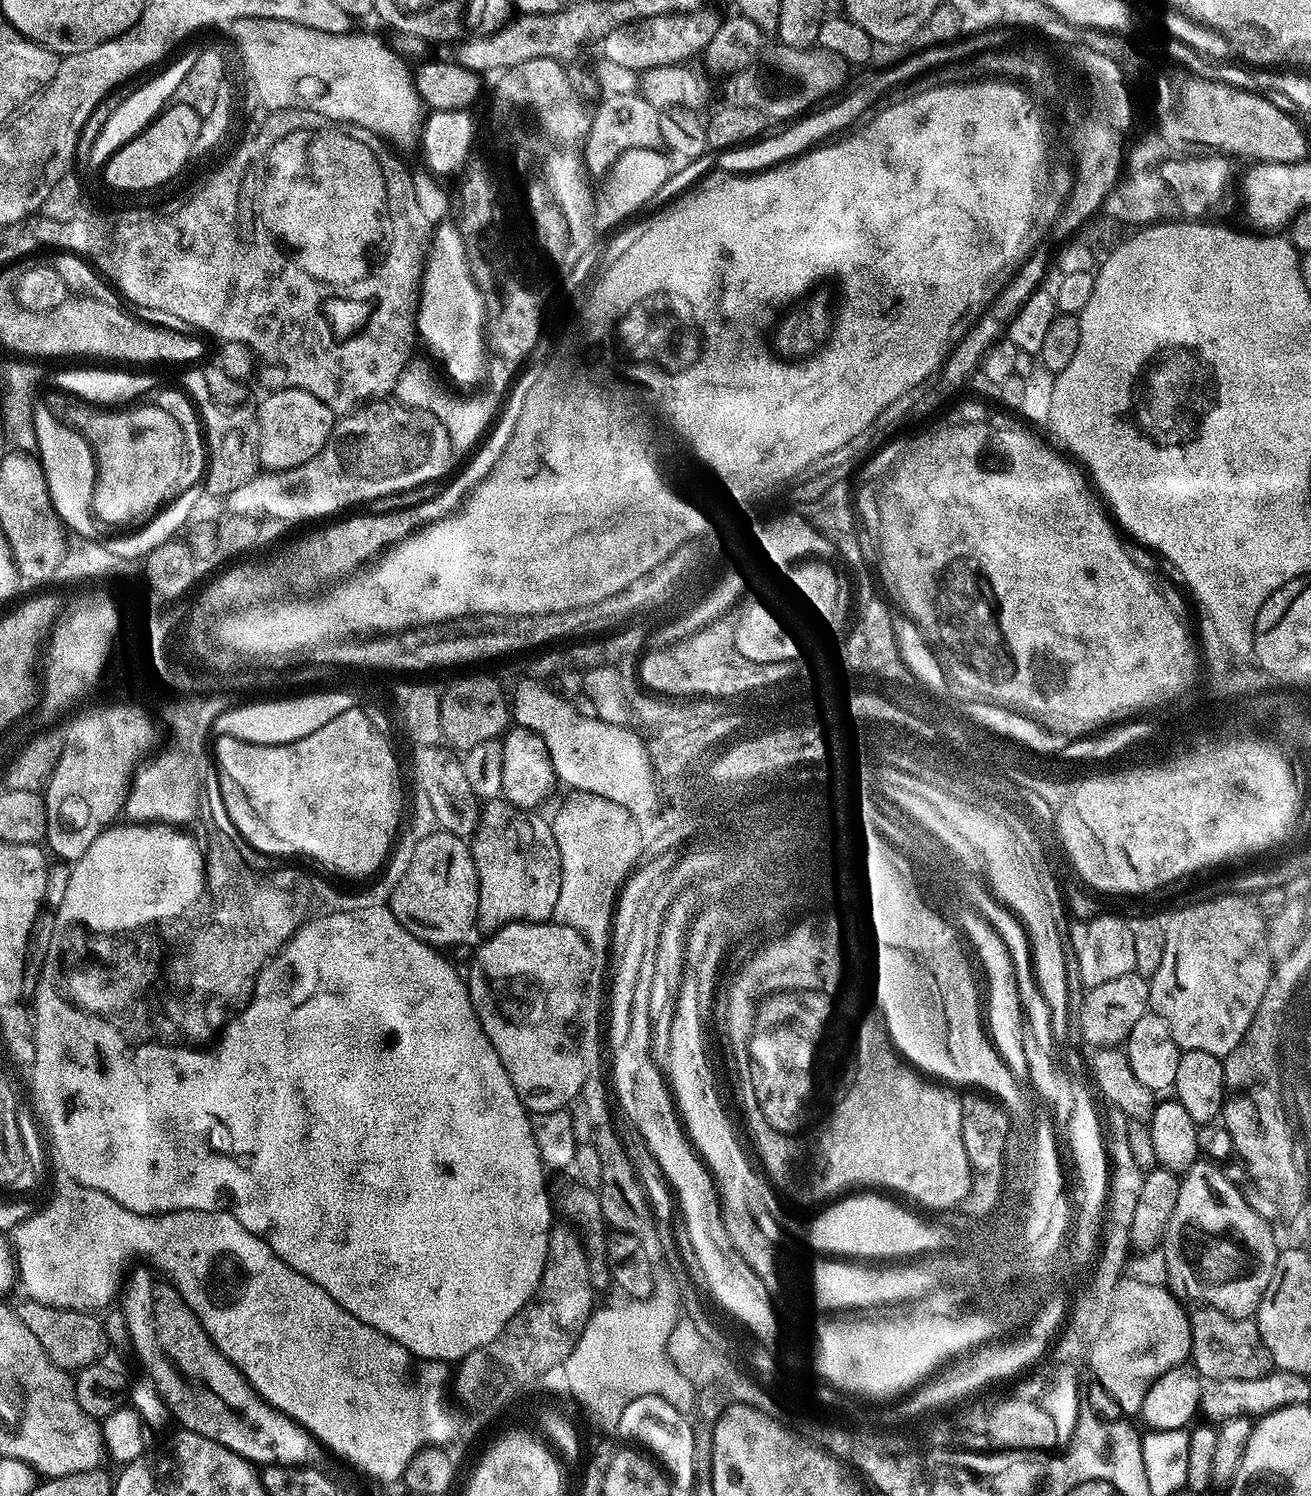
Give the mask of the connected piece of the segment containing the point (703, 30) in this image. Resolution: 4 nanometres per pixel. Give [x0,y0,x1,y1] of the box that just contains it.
[602,10,714,74]

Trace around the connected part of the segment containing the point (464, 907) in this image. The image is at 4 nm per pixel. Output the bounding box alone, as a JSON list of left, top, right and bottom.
[390,830,478,946]

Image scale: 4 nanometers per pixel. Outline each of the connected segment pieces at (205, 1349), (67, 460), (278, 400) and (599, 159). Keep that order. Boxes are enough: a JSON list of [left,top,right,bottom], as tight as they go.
[[118,1267,313,1466],[33,406,154,542],[254,388,337,472],[582,93,663,173]]

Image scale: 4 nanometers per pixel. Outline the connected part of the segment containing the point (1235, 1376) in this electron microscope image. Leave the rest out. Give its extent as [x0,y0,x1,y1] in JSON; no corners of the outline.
[1190,1306,1266,1382]

